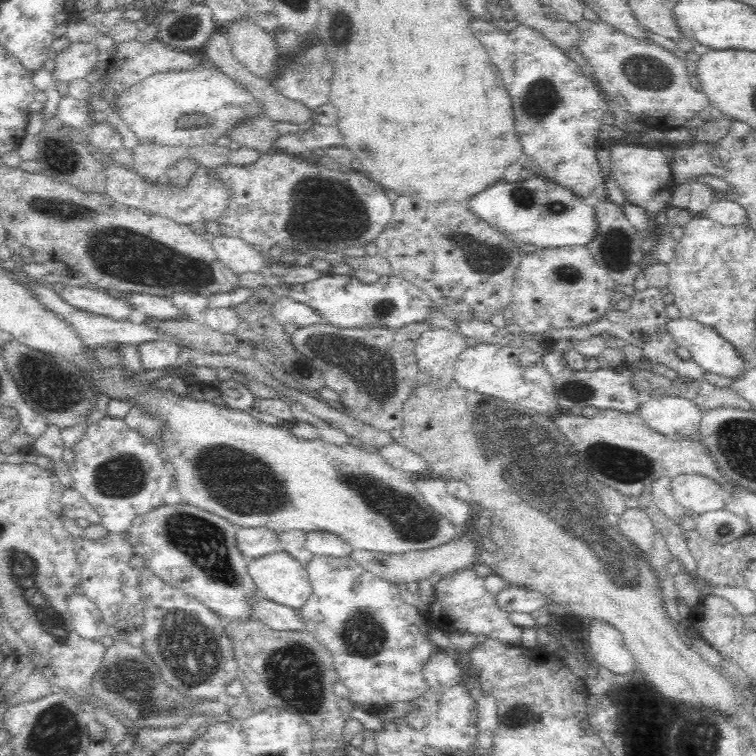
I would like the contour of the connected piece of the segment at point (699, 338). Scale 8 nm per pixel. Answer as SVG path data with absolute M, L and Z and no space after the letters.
M694 319L686 320L686 326L690 328L690 336L684 347L690 349L691 360L704 373L732 380L744 372L744 362L734 347L715 330Z

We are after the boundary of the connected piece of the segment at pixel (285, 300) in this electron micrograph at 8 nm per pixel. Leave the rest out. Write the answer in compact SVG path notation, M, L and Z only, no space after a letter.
M280 297L270 307L270 316L280 325L292 325L296 329L317 323L319 316L305 304L296 302L290 297Z

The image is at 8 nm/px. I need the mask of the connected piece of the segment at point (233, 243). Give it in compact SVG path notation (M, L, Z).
M219 235L211 243L218 260L234 274L262 272L266 268L266 255L240 238Z

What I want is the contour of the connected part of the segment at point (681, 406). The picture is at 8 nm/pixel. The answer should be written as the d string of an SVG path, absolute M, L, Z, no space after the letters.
M666 395L658 402L646 402L640 414L646 424L660 434L690 436L698 432L703 411L698 403L690 399Z

